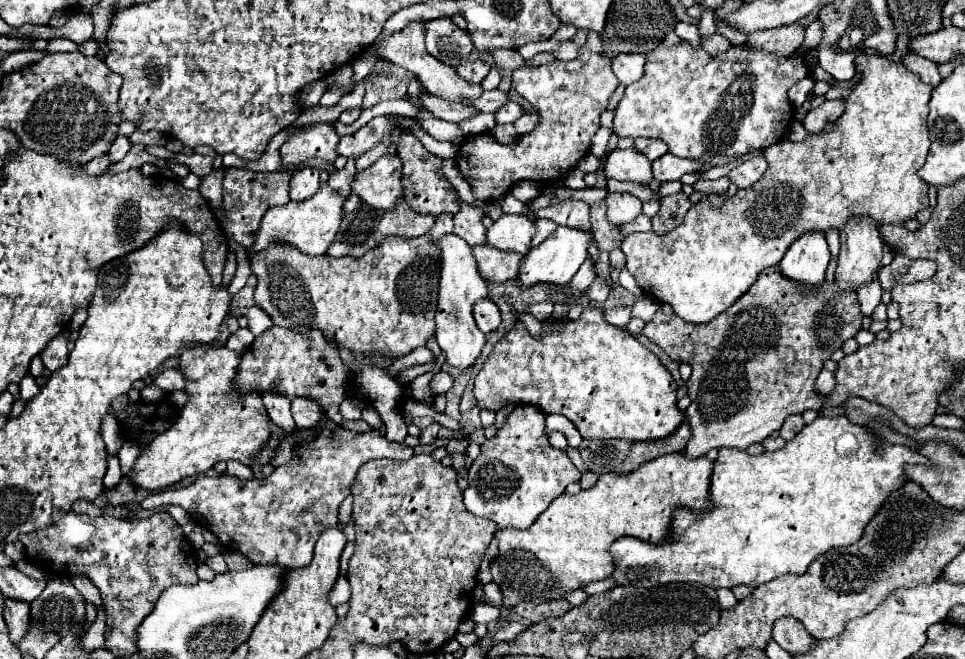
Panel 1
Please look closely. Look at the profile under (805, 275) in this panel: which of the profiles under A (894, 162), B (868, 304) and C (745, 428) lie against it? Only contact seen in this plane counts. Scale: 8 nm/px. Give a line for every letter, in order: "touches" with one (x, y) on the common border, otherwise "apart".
A: touches (796, 239)
B: apart
C: touches (796, 282)

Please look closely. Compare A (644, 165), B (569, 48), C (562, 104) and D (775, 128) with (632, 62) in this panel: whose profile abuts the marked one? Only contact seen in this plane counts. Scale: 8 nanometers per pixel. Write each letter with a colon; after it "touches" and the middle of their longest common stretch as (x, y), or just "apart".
A: apart
B: apart
C: touches (614, 73)
D: touches (642, 74)

